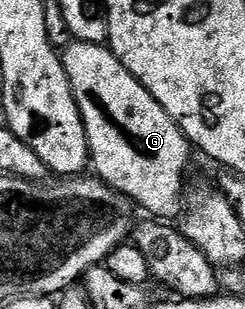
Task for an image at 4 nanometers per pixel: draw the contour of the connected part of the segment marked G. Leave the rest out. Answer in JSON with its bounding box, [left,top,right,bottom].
[62,40,190,218]

